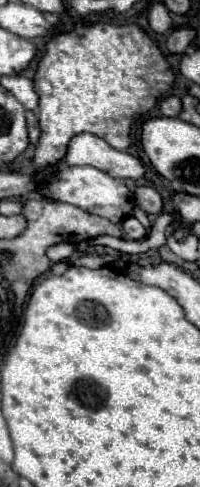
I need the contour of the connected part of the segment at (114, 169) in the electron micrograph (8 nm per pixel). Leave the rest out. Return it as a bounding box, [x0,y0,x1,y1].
[59,134,145,180]

